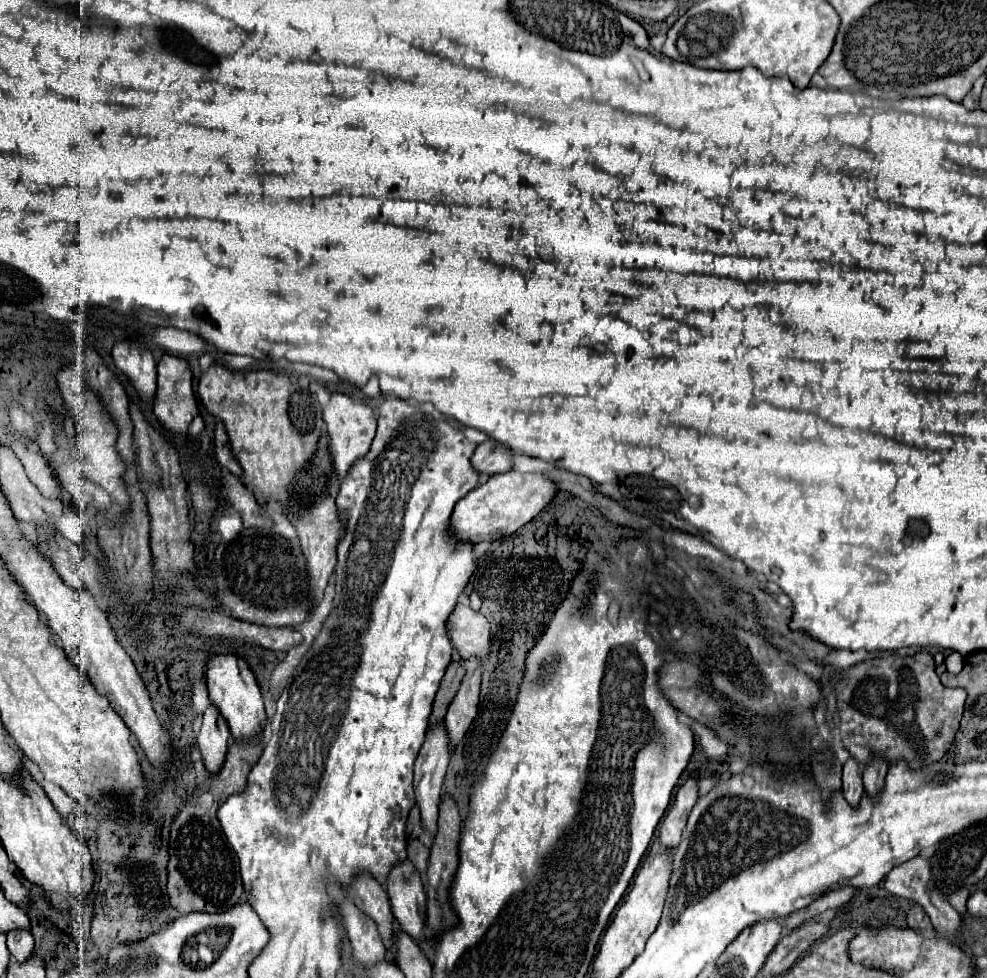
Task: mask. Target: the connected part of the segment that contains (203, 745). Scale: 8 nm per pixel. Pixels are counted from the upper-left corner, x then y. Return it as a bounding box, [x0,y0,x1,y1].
[196,704,230,774]

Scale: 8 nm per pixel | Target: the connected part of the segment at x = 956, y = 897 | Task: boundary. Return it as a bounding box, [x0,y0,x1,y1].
[950,888,970,914]

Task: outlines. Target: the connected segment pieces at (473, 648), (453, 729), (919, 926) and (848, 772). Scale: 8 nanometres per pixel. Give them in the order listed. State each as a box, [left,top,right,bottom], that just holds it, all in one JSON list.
[[446,604,490,660],[444,670,480,746],[906,904,932,930],[842,758,864,806]]

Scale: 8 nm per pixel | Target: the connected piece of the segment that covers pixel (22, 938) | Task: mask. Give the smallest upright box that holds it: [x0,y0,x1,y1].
[6,930,34,962]

